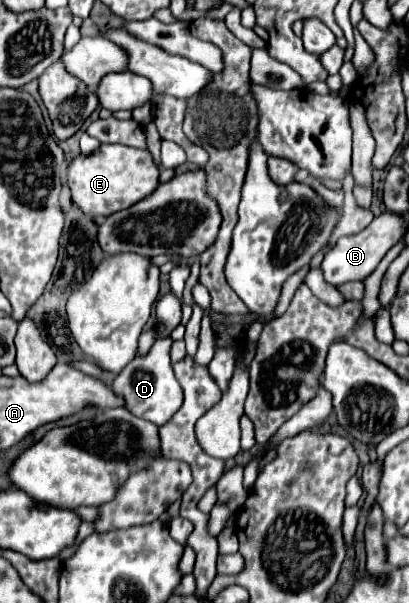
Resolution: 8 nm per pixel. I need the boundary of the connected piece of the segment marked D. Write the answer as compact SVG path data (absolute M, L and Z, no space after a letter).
M158 338L146 356L134 358L112 382L112 390L124 400L124 408L138 418L154 422L156 426L164 426L166 422L170 422L182 406L182 388L178 386L178 380L172 372L170 346L172 338Z

